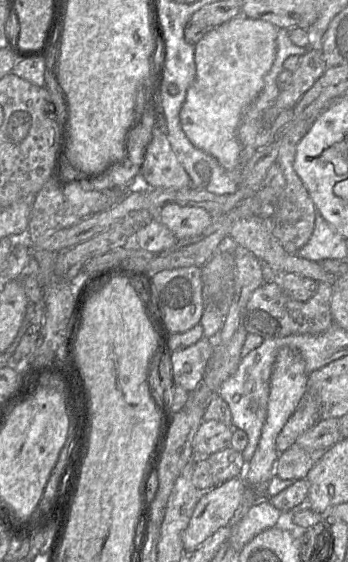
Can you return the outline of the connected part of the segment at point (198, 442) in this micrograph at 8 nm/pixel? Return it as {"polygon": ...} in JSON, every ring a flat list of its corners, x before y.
{"polygon":[[216,420,203,421,192,442,192,448,195,456,208,457,228,446,234,429,232,426,225,425]]}

